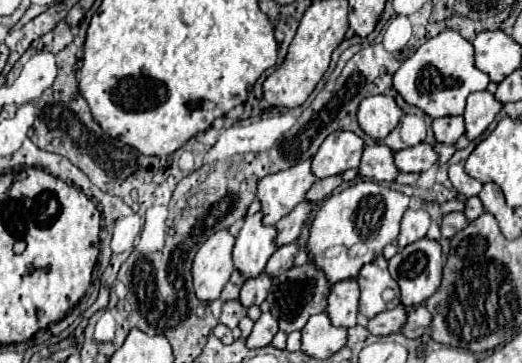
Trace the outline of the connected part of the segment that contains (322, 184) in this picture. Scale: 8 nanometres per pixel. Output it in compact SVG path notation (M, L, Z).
M331 175L331 177L325 177L325 179L319 179L307 193L307 201L311 203L319 203L323 201L325 197L329 197L339 185L343 183L341 175Z

